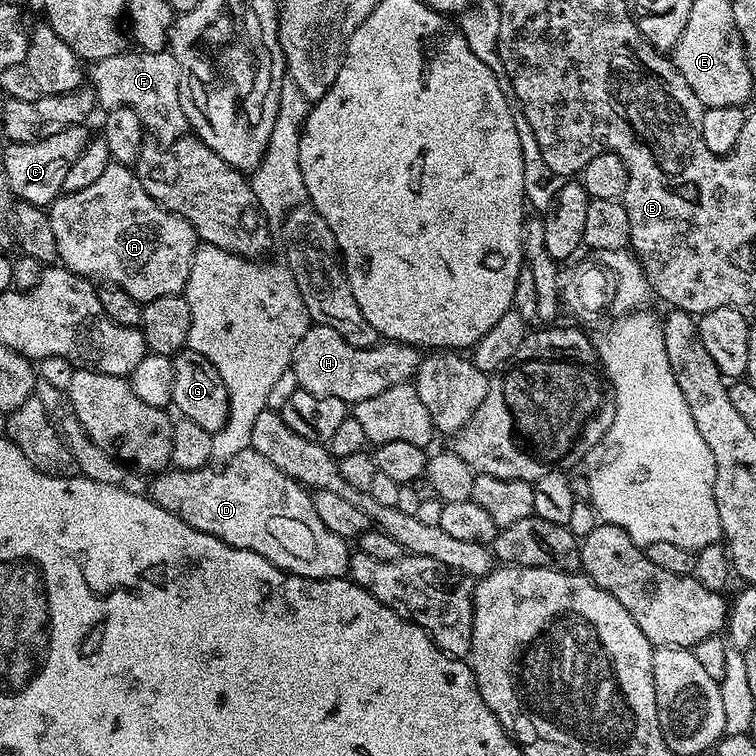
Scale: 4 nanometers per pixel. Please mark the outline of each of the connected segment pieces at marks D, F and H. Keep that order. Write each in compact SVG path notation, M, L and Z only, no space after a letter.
M252 447L242 450L242 454L227 461L221 468L224 468L221 472L215 472L212 466L205 466L193 472L165 470L153 475L150 498L162 506L162 510L194 526L194 530L210 534L232 548L250 550L269 560L282 572L292 572L295 576L315 580L339 580L348 576L349 541L322 526L322 518L318 518L318 510L314 510L309 489L282 474L274 462L266 462L266 458L262 458L262 454L255 452Z
M125 50L110 58L95 61L90 68L90 87L101 109L129 107L138 114L145 129L151 135L153 132L156 135L153 137L165 146L180 140L189 131L184 113L186 104L182 99L180 67L171 51Z
M312 324L294 350L290 371L298 378L300 387L310 394L342 398L351 406L362 402L362 398L374 398L374 394L390 390L390 386L409 383L419 370L421 359L421 349L410 344L378 342L369 348L359 348L350 346L350 342L330 330L330 326Z

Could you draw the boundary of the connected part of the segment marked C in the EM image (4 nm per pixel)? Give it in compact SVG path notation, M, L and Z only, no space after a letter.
M75 124L66 130L58 130L58 134L50 134L50 138L42 138L42 142L5 143L2 166L6 170L13 197L17 201L42 209L51 206L57 196L61 195L60 187L70 166L78 162L78 154L82 154L82 150L88 144L90 133L86 129L84 124Z

